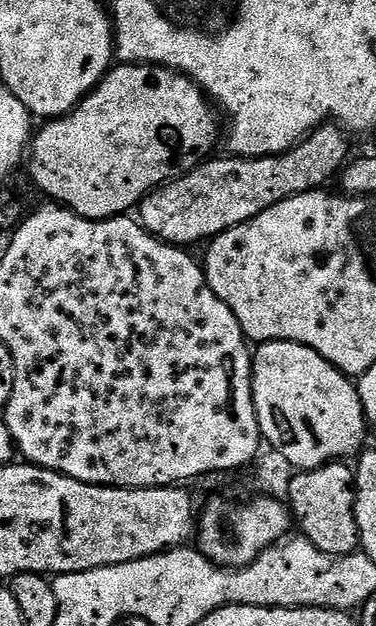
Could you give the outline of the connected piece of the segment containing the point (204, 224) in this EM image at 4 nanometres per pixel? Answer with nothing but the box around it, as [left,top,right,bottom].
[136,124,351,248]

